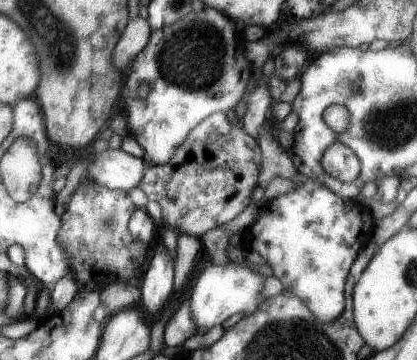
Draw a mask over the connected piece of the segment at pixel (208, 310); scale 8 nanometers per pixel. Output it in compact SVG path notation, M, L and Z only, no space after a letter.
M228 261L222 266L211 264L206 267L186 297L190 302L190 314L197 331L203 333L220 326L225 320L240 312L245 315L254 314L262 302L265 302L262 296L265 281L266 277L250 270L244 262Z

